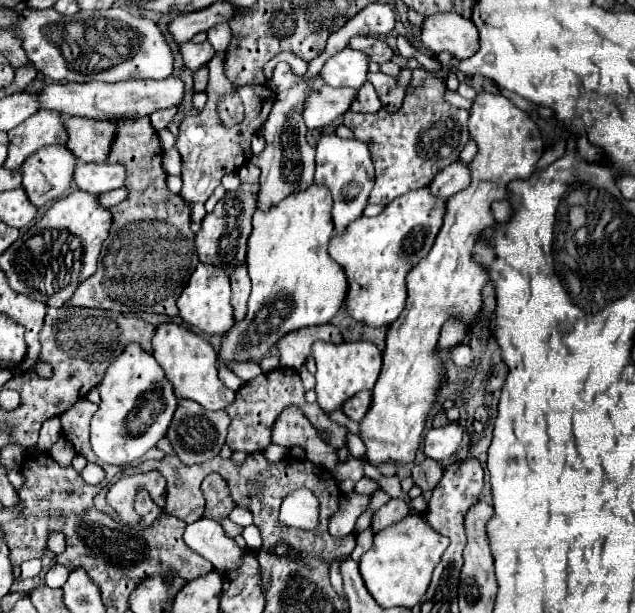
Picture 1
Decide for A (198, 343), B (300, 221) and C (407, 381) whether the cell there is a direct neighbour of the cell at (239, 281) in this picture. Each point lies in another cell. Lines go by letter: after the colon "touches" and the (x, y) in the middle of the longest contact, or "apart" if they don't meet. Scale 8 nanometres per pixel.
A: apart
B: touches (249, 294)
C: apart

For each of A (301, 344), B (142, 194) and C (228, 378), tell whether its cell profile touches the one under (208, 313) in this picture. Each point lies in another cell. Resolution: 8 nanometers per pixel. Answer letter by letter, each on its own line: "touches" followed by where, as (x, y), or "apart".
A: apart
B: touches (182, 289)
C: apart

